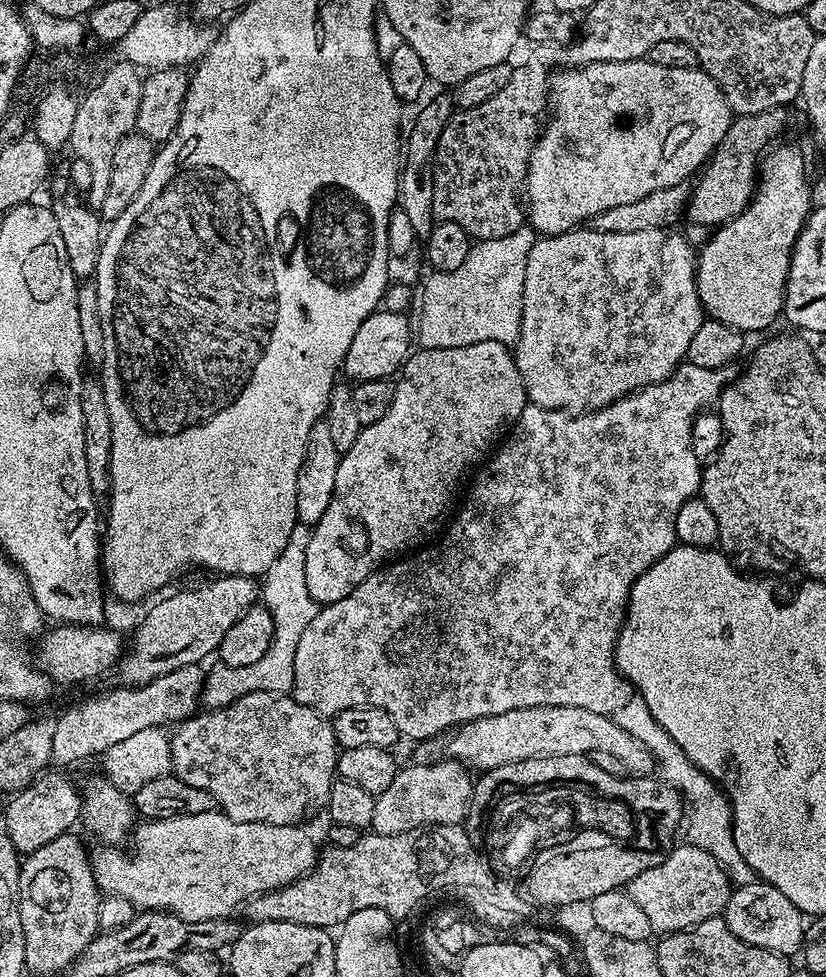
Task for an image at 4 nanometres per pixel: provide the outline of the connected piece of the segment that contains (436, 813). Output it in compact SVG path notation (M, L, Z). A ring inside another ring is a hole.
M443 759L437 764L412 764L397 771L394 782L390 782L390 786L376 797L371 827L375 835L408 833L433 824L460 824L467 817L474 791L473 773L461 761Z

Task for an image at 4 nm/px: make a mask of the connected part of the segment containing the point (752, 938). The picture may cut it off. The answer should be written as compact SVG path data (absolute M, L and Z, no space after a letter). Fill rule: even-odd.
M757 882L739 885L729 896L722 915L728 929L750 946L762 946L762 950L777 952L789 958L795 957L795 952L797 955L803 949L806 917L773 884Z

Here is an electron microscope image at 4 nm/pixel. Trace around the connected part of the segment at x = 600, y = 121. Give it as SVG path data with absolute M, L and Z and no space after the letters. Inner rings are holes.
M646 58L638 60L599 60L593 64L568 66L555 77L551 77L548 86L548 100L556 103L556 117L543 125L542 131L537 135L536 145L528 159L528 177L524 180L522 200L526 205L526 220L533 232L541 237L557 236L563 232L573 231L585 222L591 222L595 216L602 214L602 210L611 210L613 206L622 206L625 202L638 202L638 198L646 198L646 194L654 194L654 190L662 190L666 186L685 183L707 164L709 156L722 142L726 130L732 125L734 113L726 102L718 82L710 78L703 68L697 66L686 70L666 70L666 66L654 66Z

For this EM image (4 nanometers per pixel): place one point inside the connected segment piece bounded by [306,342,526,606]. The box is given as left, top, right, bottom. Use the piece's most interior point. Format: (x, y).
(393, 489)

